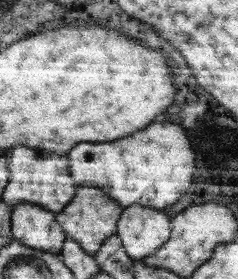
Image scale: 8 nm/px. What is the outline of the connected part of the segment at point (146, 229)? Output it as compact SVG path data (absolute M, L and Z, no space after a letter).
M130 205L118 219L118 237L133 260L141 260L160 249L170 237L170 217L164 211Z

